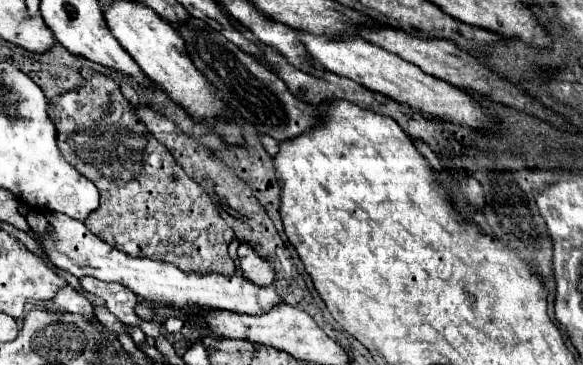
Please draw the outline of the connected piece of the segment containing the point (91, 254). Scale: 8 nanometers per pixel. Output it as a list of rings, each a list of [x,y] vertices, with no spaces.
[[[54,213],[54,233],[34,233],[30,231],[30,237],[42,247],[44,255],[50,259],[50,263],[56,263],[56,267],[70,271],[74,277],[96,277],[100,281],[112,281],[128,287],[138,297],[150,299],[156,305],[170,305],[178,311],[202,311],[202,309],[226,309],[246,315],[258,315],[264,311],[270,311],[276,303],[280,303],[280,297],[272,285],[268,287],[256,287],[254,283],[248,283],[240,275],[234,277],[222,277],[222,275],[186,275],[178,267],[170,263],[160,263],[152,259],[140,259],[130,257],[96,235],[92,235],[82,221],[70,219],[62,213]]]

